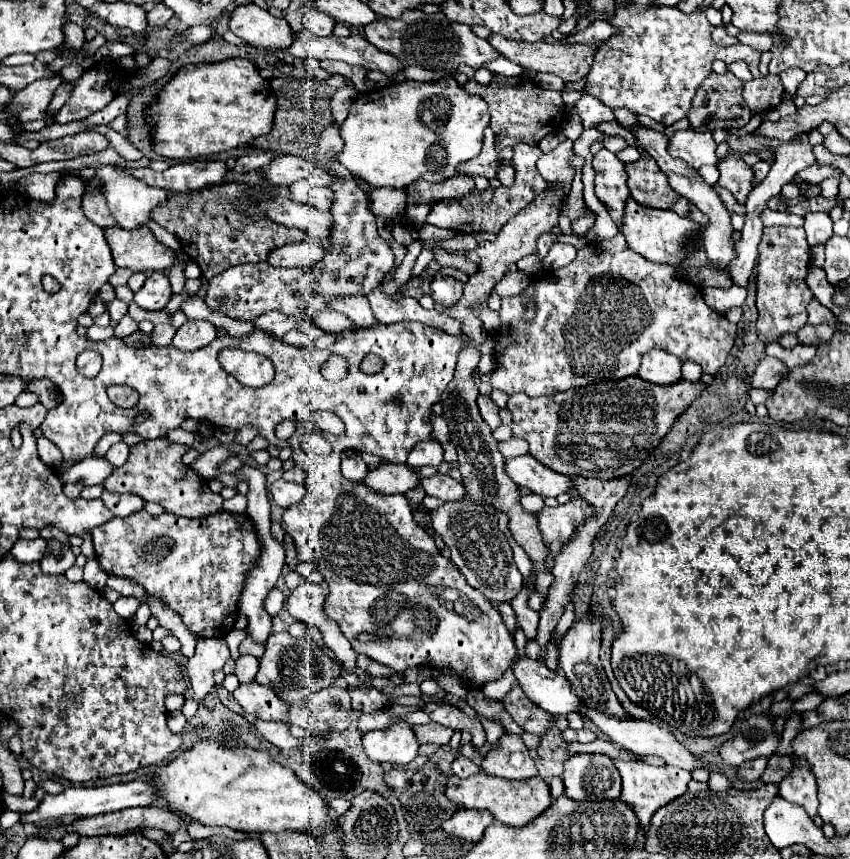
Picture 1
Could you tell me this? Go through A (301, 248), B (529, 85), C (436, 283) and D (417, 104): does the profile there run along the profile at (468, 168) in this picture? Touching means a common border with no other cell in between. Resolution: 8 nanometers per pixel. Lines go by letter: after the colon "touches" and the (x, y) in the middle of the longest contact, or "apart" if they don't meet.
A: apart
B: touches (495, 144)
C: apart
D: touches (479, 151)

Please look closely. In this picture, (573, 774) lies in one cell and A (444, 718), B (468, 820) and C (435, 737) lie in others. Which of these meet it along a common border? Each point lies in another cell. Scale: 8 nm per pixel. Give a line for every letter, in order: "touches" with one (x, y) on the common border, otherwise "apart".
A: apart
B: apart
C: apart

